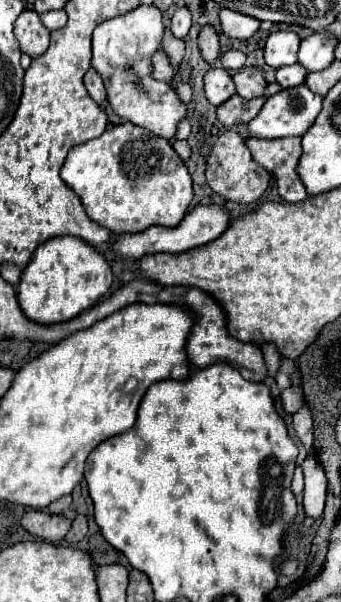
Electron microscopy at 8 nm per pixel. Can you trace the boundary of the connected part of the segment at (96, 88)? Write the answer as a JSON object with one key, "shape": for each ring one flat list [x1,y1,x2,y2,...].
{"shape":[[89,69,85,73,85,89,87,89,89,97,95,103,103,103,105,101,105,87,103,87,103,81,101,81,101,77,99,77,99,73,95,69]]}

